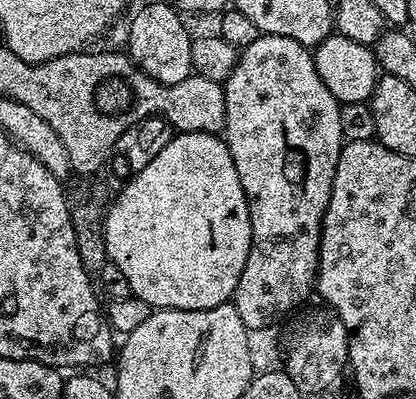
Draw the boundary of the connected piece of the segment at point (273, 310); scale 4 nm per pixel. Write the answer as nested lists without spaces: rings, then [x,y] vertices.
[[[260,34],[253,44],[242,47],[241,53],[233,72],[227,81],[222,83],[225,92],[225,124],[222,133],[229,148],[229,156],[233,156],[233,164],[237,168],[237,176],[241,176],[241,188],[249,204],[249,220],[251,221],[251,247],[249,256],[245,260],[245,268],[241,272],[241,280],[235,289],[233,304],[237,308],[237,316],[241,316],[241,324],[245,324],[248,331],[263,330],[274,322],[282,323],[292,312],[300,309],[308,300],[307,297],[315,290],[315,275],[319,273],[319,237],[323,227],[323,213],[329,204],[329,196],[333,188],[333,172],[337,168],[337,160],[341,156],[345,139],[341,132],[340,102],[325,88],[321,76],[317,76],[314,53],[308,47],[302,46],[297,40],[289,36],[273,36]]]

